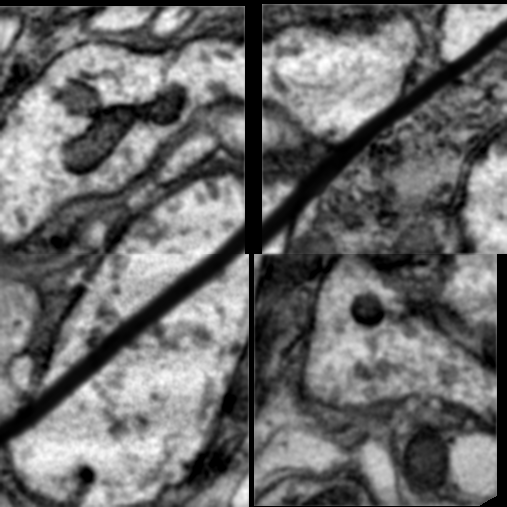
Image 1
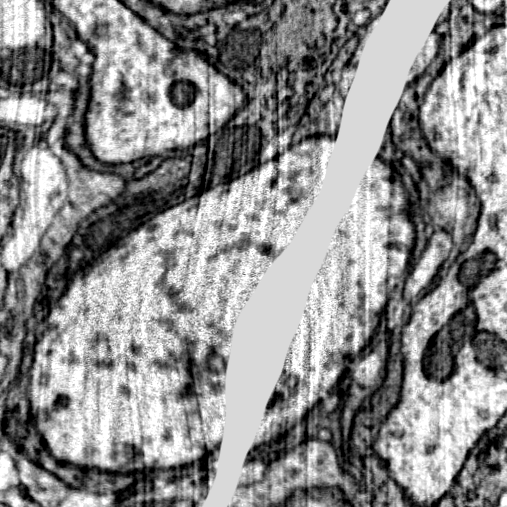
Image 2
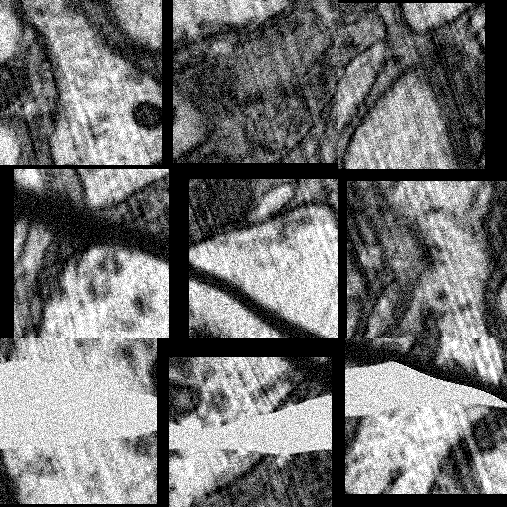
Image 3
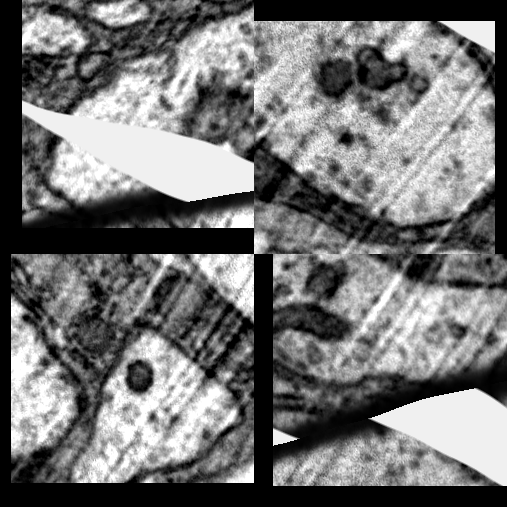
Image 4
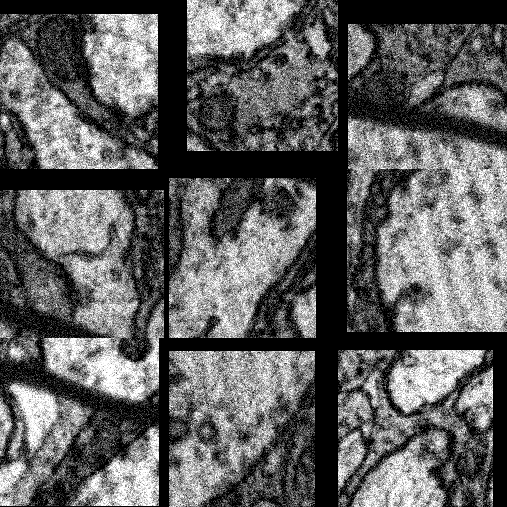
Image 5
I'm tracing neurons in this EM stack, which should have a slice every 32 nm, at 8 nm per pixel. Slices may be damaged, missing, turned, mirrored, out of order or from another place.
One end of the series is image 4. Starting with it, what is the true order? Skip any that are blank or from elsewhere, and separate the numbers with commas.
4, 3, 5, 1, 2

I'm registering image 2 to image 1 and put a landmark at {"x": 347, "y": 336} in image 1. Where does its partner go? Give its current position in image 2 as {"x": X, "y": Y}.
{"x": 158, "y": 119}

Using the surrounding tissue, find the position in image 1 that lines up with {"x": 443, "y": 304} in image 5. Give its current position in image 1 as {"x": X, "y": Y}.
{"x": 63, "y": 448}

